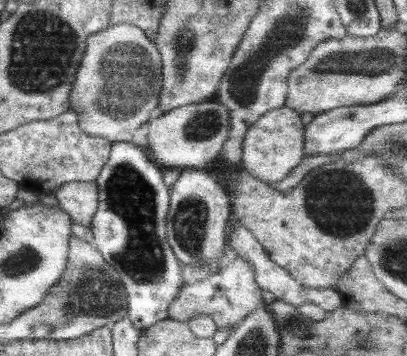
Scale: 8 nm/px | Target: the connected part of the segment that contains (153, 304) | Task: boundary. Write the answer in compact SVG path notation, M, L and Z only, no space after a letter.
M118 141L113 142L109 158L95 182L99 200L89 225L93 245L117 271L127 291L127 319L139 331L167 319L168 308L183 287L179 259L167 240L165 225L171 191L163 182L163 172L144 147Z

